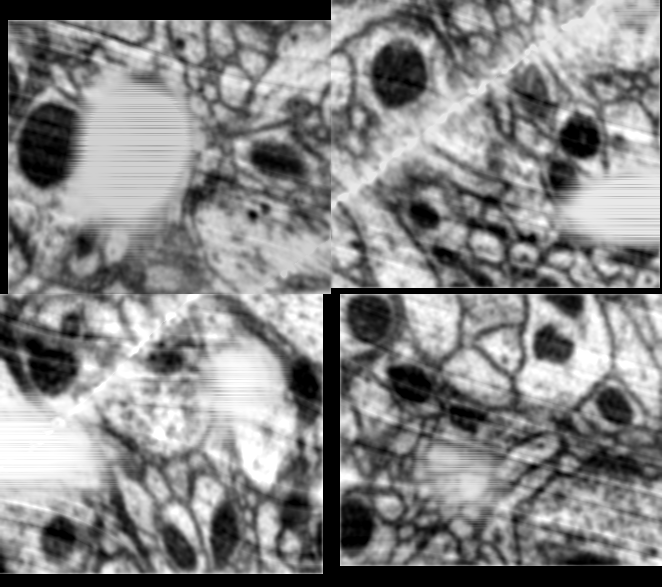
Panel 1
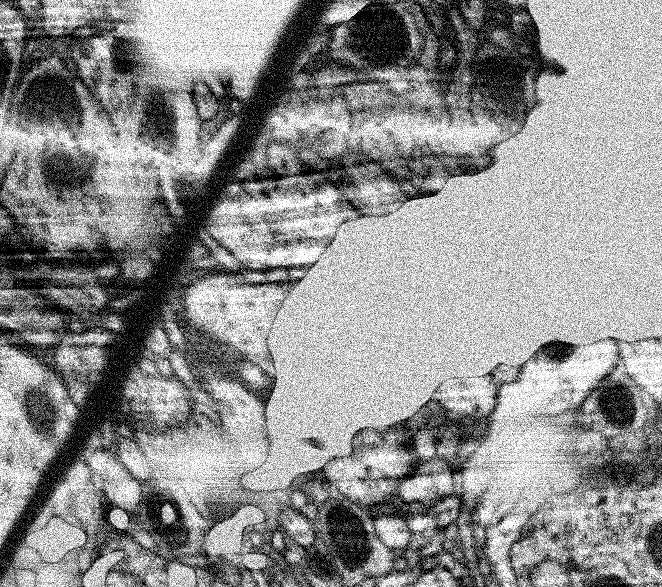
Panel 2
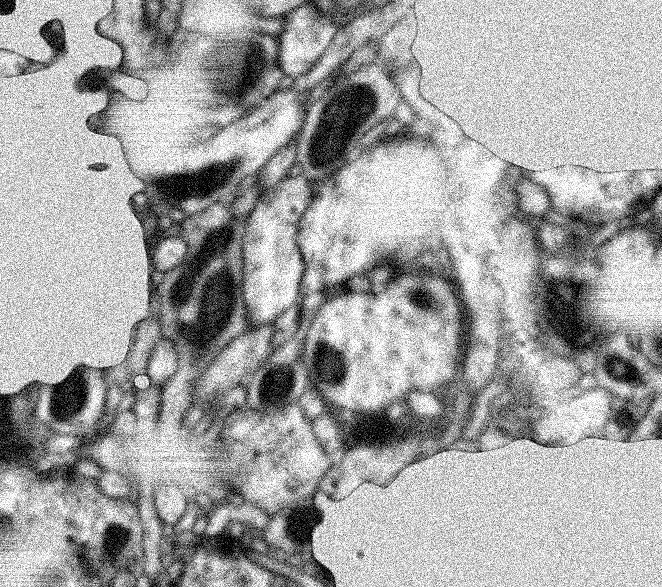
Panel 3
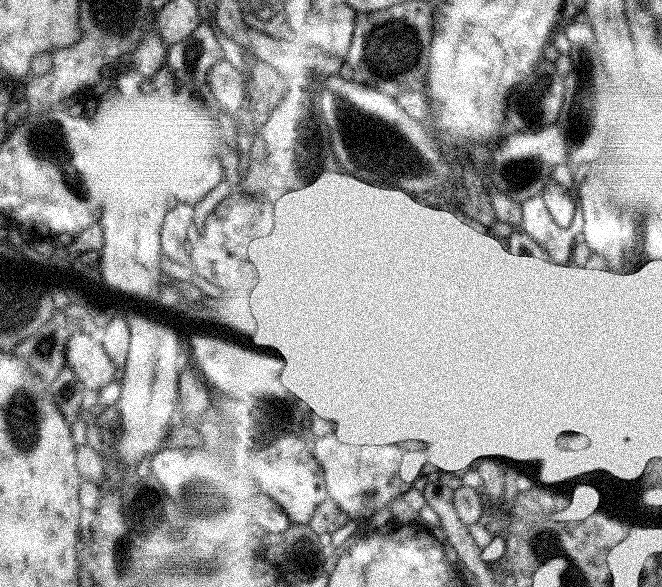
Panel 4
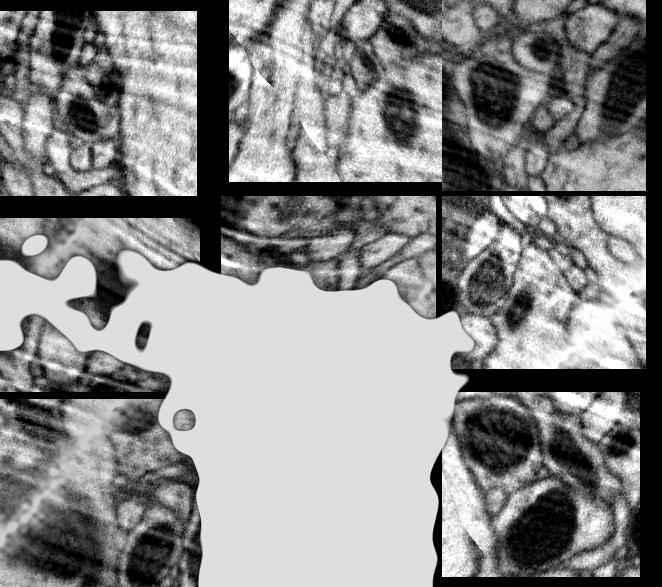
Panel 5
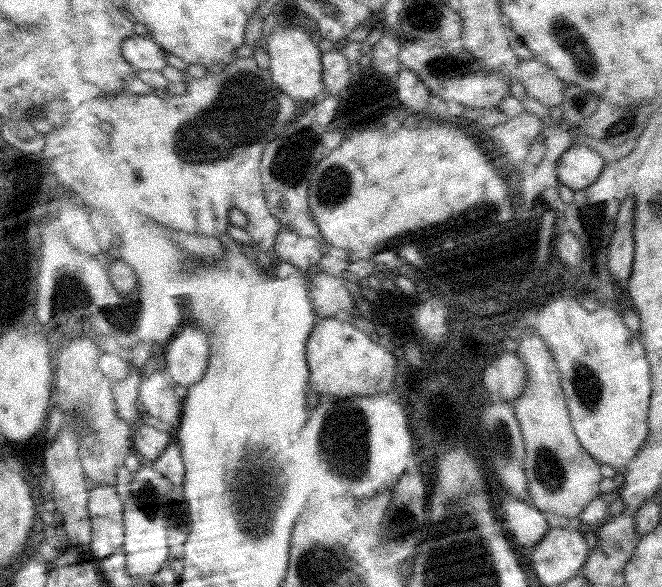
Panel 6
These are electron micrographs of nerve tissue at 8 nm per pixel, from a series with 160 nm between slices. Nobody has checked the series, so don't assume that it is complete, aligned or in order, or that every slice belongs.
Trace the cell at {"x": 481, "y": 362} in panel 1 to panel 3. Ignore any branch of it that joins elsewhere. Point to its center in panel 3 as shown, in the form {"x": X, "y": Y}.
{"x": 238, "y": 361}

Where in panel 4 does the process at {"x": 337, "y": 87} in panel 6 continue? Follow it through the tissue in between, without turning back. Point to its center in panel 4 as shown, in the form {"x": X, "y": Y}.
{"x": 274, "y": 519}

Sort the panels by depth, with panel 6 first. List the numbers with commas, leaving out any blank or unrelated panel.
6, 5, 4, 3, 2, 1

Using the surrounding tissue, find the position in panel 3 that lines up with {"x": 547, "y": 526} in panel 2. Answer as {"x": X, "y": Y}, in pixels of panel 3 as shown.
{"x": 111, "y": 517}

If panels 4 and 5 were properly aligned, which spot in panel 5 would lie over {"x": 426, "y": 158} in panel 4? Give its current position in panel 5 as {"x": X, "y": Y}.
{"x": 446, "y": 508}

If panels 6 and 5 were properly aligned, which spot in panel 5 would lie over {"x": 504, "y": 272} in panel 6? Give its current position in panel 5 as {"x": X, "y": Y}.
{"x": 67, "y": 503}

